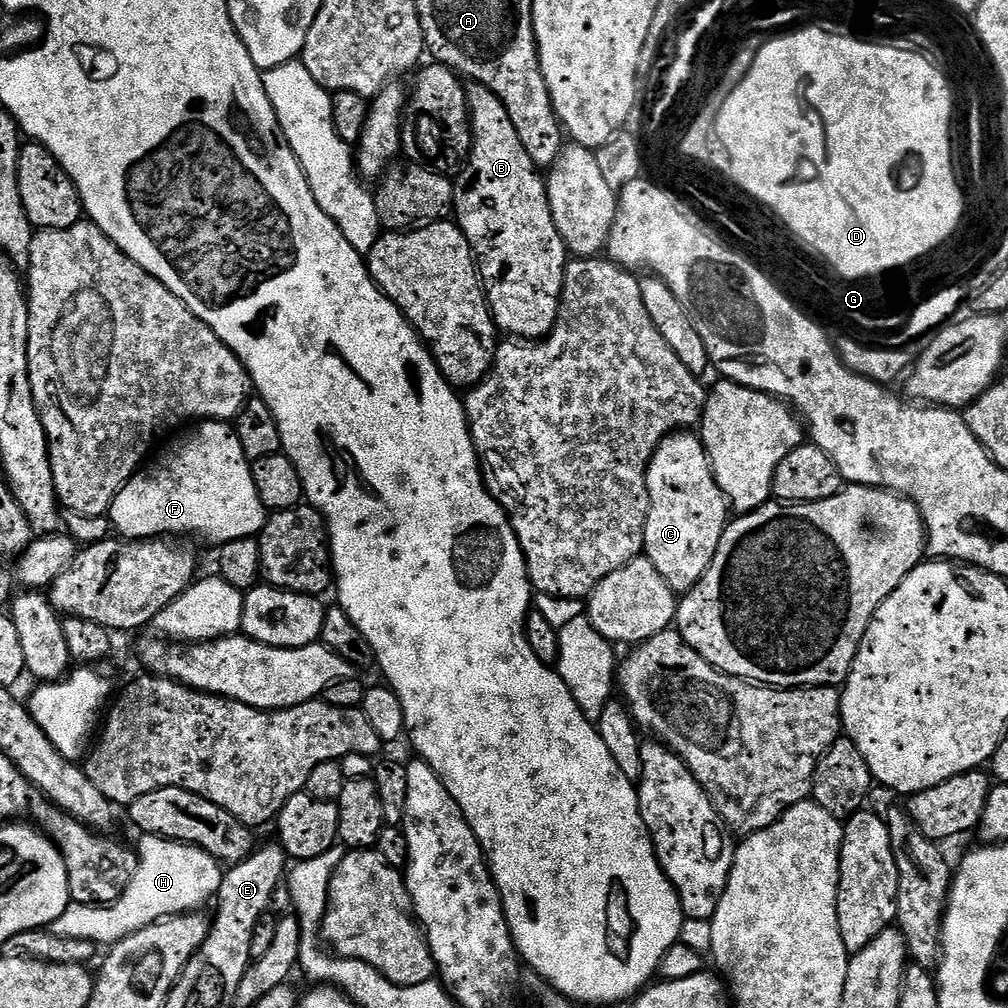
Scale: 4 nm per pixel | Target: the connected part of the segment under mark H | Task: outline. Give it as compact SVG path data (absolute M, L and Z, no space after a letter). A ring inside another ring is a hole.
M147 834L141 835L140 839L140 852L138 848L138 859L136 861L136 868L132 871L132 877L130 882L126 886L126 890L121 894L118 899L116 899L112 904L73 904L69 903L66 906L66 910L62 910L61 916L52 923L50 926L50 931L56 936L61 936L62 938L78 938L79 940L85 940L91 944L97 946L111 946L117 944L122 938L126 938L130 934L134 934L138 930L142 930L146 926L150 926L154 922L158 922L162 918L167 916L181 916L184 912L194 912L203 909L204 903L211 901L215 897L216 892L220 889L220 883L224 877L225 869L219 864L215 858L210 854L206 854L200 848L195 848L193 844L179 844L176 840L163 840L160 836L150 836Z

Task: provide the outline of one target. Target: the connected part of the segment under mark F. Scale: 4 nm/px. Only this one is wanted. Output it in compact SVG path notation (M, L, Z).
M201 420L189 428L192 429L185 436L173 442L172 453L165 460L152 465L149 463L142 474L133 476L126 486L122 486L106 513L111 527L115 531L117 528L121 537L130 540L197 536L211 546L234 542L247 536L259 537L264 529L266 509L258 498L258 490L254 490L252 466L242 450L242 442L238 442L235 427L223 420Z

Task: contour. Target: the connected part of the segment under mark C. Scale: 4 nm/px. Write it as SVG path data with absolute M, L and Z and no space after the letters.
M681 430L666 436L648 463L646 486L648 487L648 517L643 555L647 556L650 562L654 562L654 570L658 570L662 578L666 578L673 592L683 594L700 581L702 574L706 574L718 550L718 542L730 523L728 502L724 499L718 482L712 477L710 458L699 435Z

